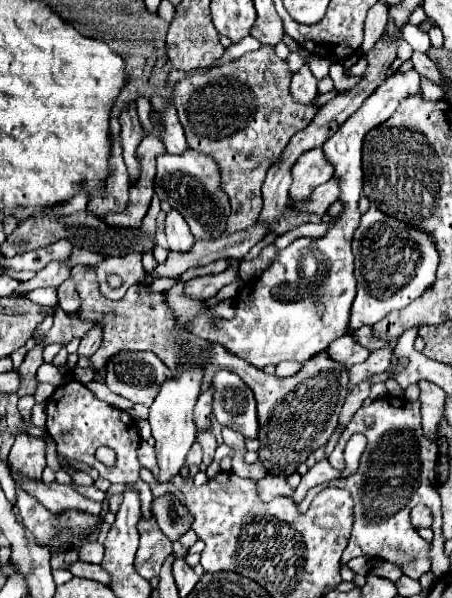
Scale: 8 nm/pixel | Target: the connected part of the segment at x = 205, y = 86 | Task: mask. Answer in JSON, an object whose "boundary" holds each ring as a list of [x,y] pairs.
{"boundary":[[[263,46],[257,52],[249,52],[241,56],[239,60],[213,66],[209,70],[197,70],[185,80],[177,82],[177,86],[173,88],[175,108],[185,128],[189,146],[197,152],[209,154],[221,170],[221,186],[231,200],[231,216],[227,220],[227,230],[225,230],[227,236],[237,230],[245,230],[257,222],[257,216],[261,214],[263,208],[261,184],[265,182],[265,174],[269,166],[279,160],[291,136],[303,130],[317,114],[317,108],[313,104],[303,106],[295,102],[295,98],[289,92],[289,82],[291,82],[291,72],[287,68],[287,62],[277,58],[271,46]]]}

